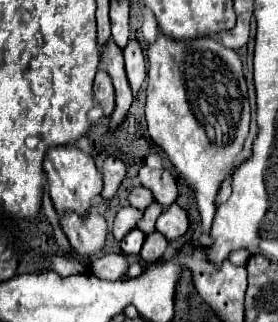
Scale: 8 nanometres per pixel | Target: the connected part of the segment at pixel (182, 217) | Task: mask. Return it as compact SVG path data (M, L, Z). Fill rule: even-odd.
M173 203L171 207L167 207L163 211L163 215L157 219L157 231L163 233L169 241L175 241L179 237L183 237L189 229L189 217L187 211L181 209L177 203Z

